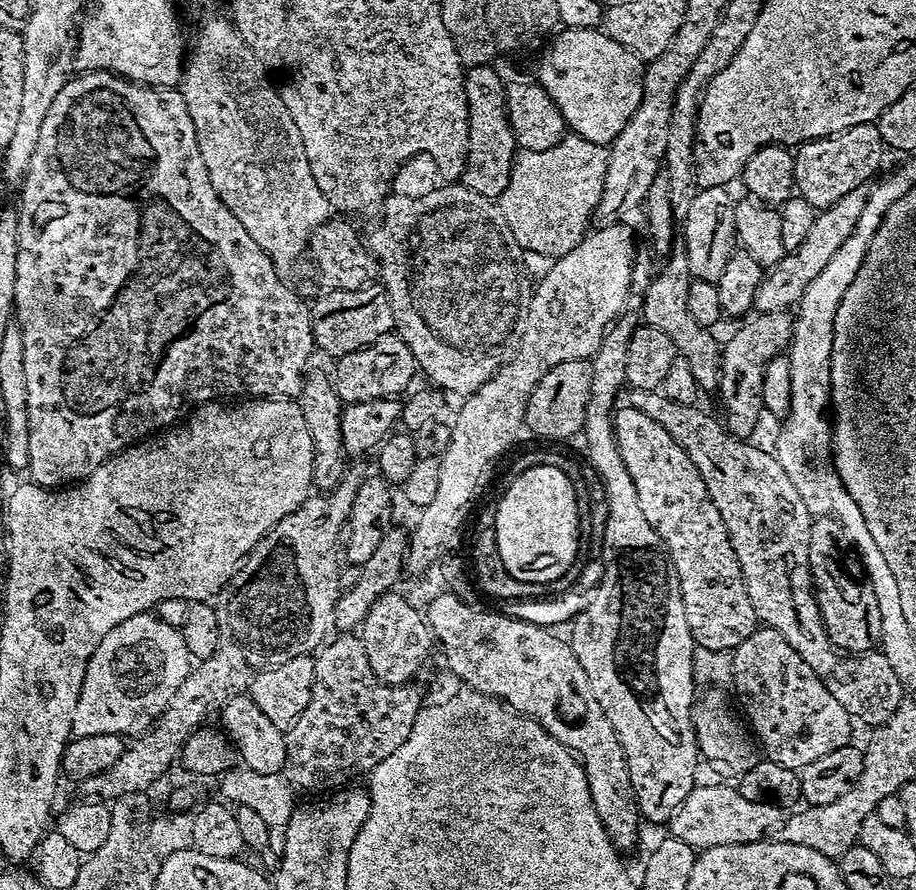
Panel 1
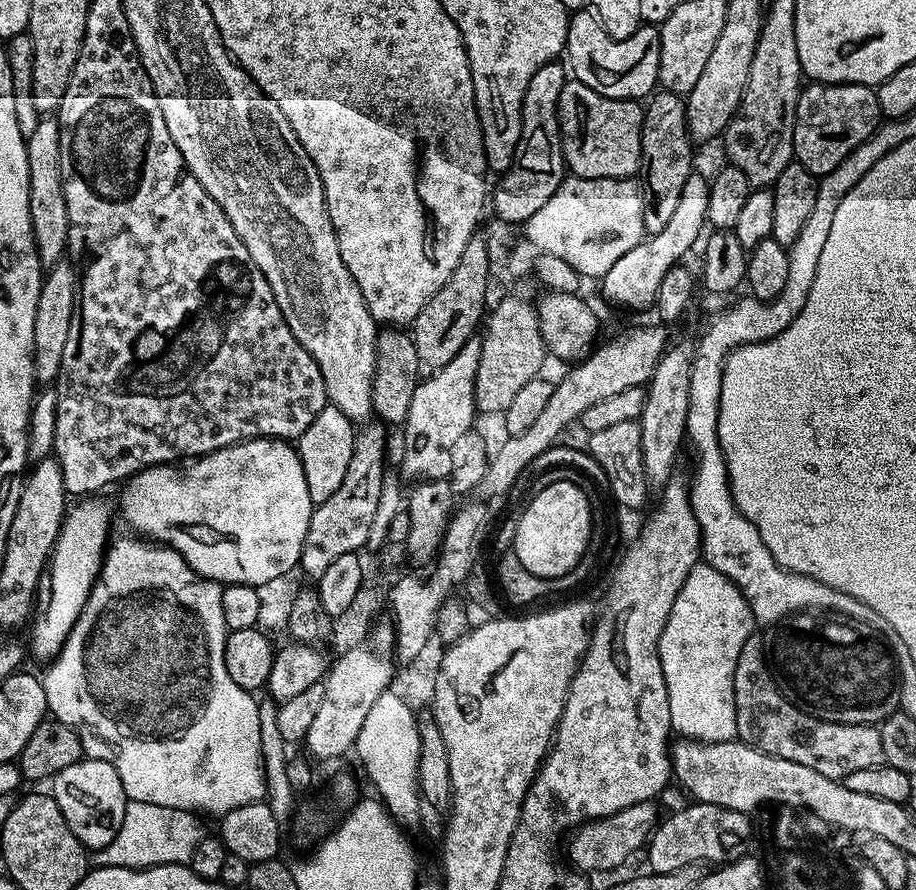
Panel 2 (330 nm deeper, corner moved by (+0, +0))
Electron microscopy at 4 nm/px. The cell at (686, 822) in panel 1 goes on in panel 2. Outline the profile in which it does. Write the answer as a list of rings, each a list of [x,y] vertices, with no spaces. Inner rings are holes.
[[[655,803],[635,804],[626,806],[626,810],[618,810],[609,816],[603,816],[597,820],[589,820],[581,824],[567,837],[568,860],[577,872],[593,874],[592,872],[608,872],[611,868],[620,868],[628,860],[631,852],[636,852],[645,847],[648,837],[658,823]]]

